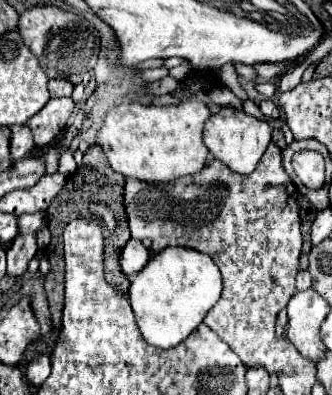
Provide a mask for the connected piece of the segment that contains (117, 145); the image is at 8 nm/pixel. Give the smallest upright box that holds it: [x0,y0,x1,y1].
[96,102,210,182]

